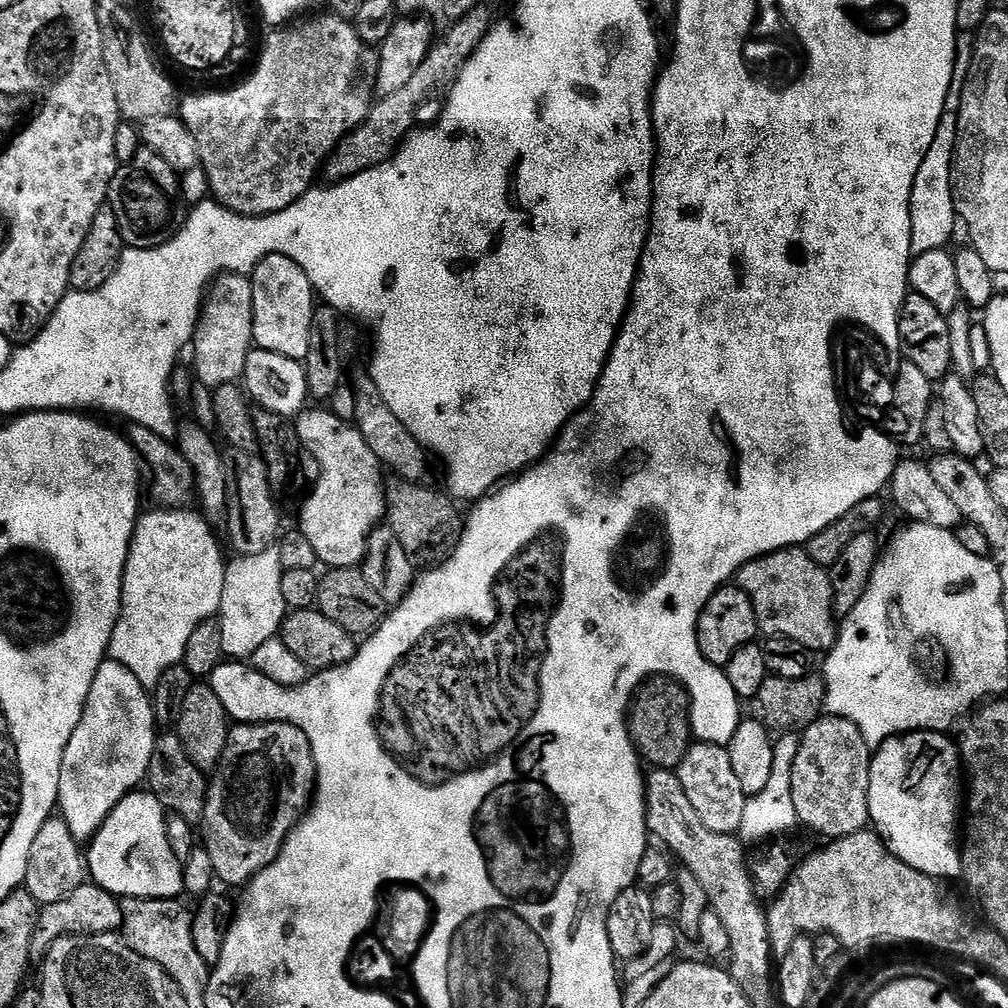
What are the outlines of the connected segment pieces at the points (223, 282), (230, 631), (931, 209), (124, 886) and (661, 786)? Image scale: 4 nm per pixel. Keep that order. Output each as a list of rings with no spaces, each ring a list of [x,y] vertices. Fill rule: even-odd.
[[[229,272],[217,276],[206,289],[203,305],[200,309],[200,318],[196,321],[196,335],[192,337],[190,345],[193,354],[192,360],[196,363],[196,377],[199,383],[215,390],[223,384],[235,384],[241,379],[243,368],[246,366],[248,353],[254,348],[252,339],[252,281],[247,275],[239,272]]]
[[[275,547],[253,556],[240,556],[224,570],[222,602],[218,623],[222,630],[222,650],[228,658],[250,658],[262,642],[277,639],[280,623],[286,615],[282,590],[280,554]]]
[[[954,86],[948,95],[938,134],[914,178],[910,202],[910,242],[916,256],[930,250],[947,249],[952,231],[958,228],[958,217],[952,197],[952,151],[956,141],[956,111],[960,105],[960,88]]]
[[[137,790],[122,798],[87,845],[86,868],[91,883],[117,898],[179,897],[184,887],[184,870],[182,861],[170,850],[165,823],[166,810],[153,792]]]
[[[652,768],[647,773],[644,781],[644,805],[646,806],[646,822],[648,831],[658,834],[667,845],[667,851],[671,853],[677,861],[680,860],[683,867],[706,890],[711,911],[716,913],[716,917],[726,926],[726,934],[730,938],[730,971],[734,982],[746,994],[746,998],[752,1001],[753,1005],[760,1006],[774,996],[774,957],[770,938],[768,937],[768,913],[761,897],[756,891],[755,884],[752,883],[749,857],[744,857],[745,845],[741,843],[735,835],[727,836],[718,834],[710,830],[702,823],[702,818],[698,818],[698,813],[694,811],[694,806],[690,806],[690,798],[686,798],[686,790],[682,790],[682,782],[679,775],[670,768]]]

